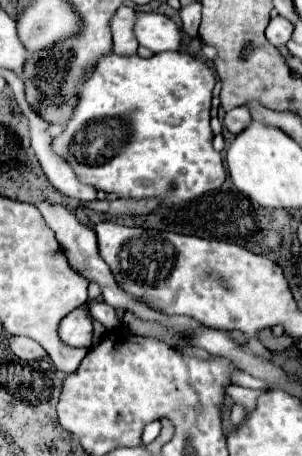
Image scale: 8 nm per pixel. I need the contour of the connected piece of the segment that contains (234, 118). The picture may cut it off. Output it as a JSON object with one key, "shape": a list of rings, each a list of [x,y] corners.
{"shape":[[[244,105],[232,109],[224,117],[224,126],[234,134],[239,134],[244,128],[248,128],[250,122],[252,122],[252,114]]]}

